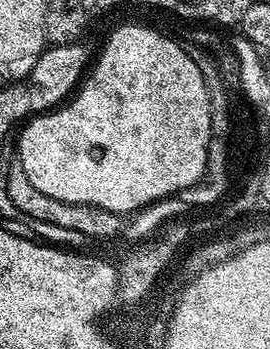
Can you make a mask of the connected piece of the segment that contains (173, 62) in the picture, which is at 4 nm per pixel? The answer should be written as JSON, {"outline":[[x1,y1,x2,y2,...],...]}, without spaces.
{"outline":[[123,23,103,43,99,51,99,60,94,60,89,74,82,80,81,86,64,102,46,113,39,113,36,119,26,120,27,128,19,135,18,166,29,177,36,189,41,189,49,197,62,203,80,203,86,207,100,207,120,217,130,216,142,210,147,203,157,202,175,195,186,187,194,185,206,171,207,147,211,137,211,114,213,106,209,103,207,85,203,81,203,71,191,60,191,55,179,43,174,43,167,35,154,31,151,27,142,27,139,23]]}

